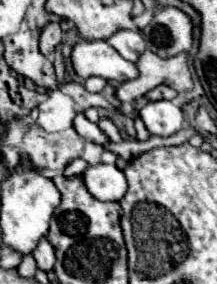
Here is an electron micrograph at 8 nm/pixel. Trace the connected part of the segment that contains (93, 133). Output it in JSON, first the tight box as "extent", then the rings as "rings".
{"extent":[74,114,110,146],"rings":[[[78,114],[78,116],[76,116],[74,128],[76,128],[76,132],[78,132],[84,140],[88,140],[88,142],[94,142],[94,144],[100,144],[100,146],[106,146],[106,144],[110,142],[108,136],[98,128],[98,124],[88,122],[88,118],[84,118],[84,114]]]}

